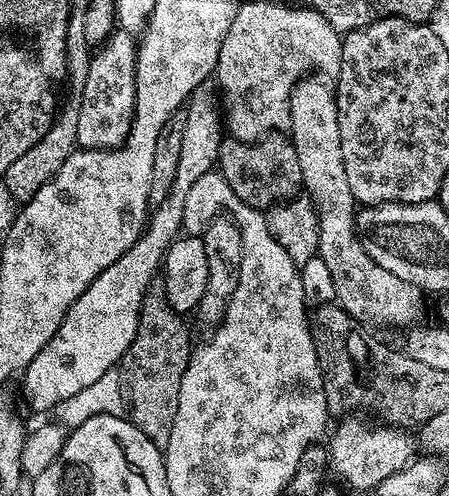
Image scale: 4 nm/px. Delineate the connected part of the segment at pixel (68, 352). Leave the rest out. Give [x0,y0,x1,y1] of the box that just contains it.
[21,78,225,413]

